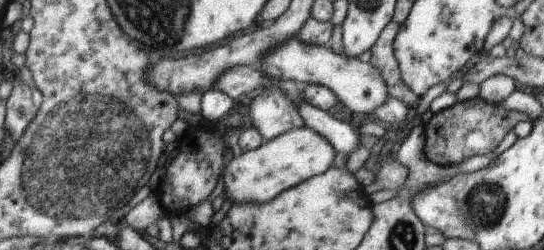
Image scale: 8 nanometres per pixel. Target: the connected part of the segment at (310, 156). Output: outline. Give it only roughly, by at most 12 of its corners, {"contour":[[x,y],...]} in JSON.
{"contour":[[294,128],[223,170],[233,205],[267,204],[323,174],[337,152]]}

